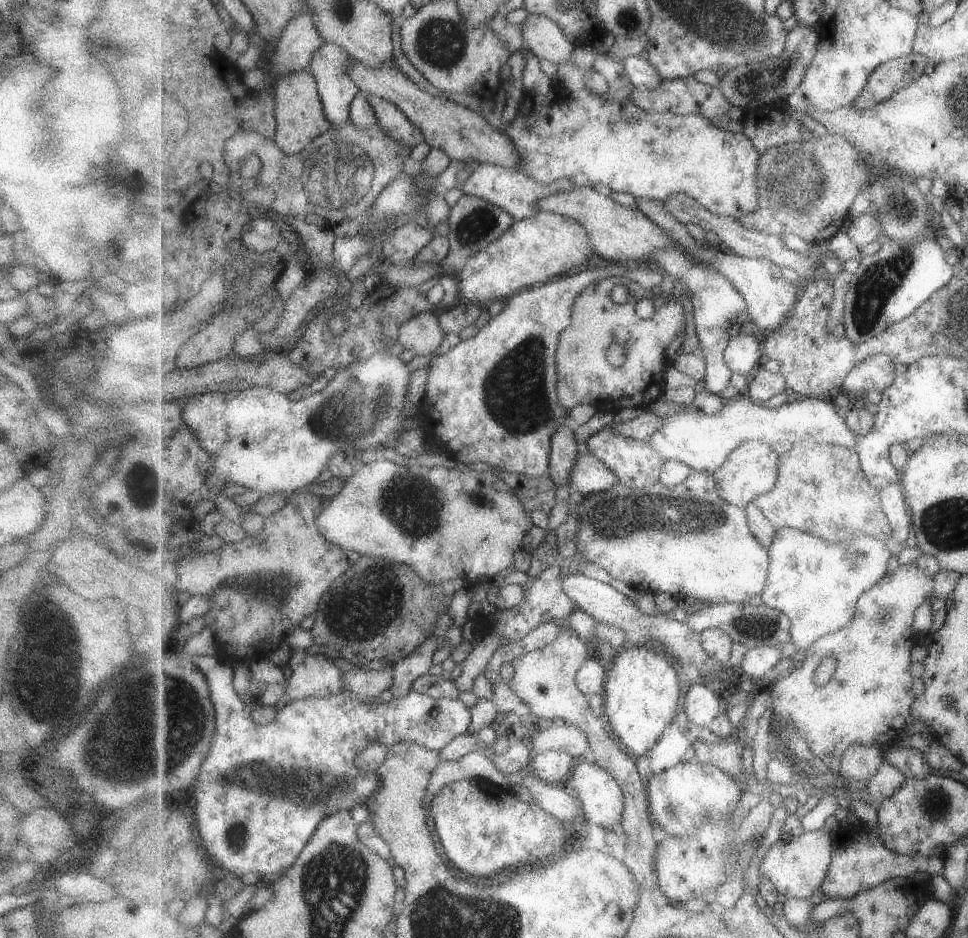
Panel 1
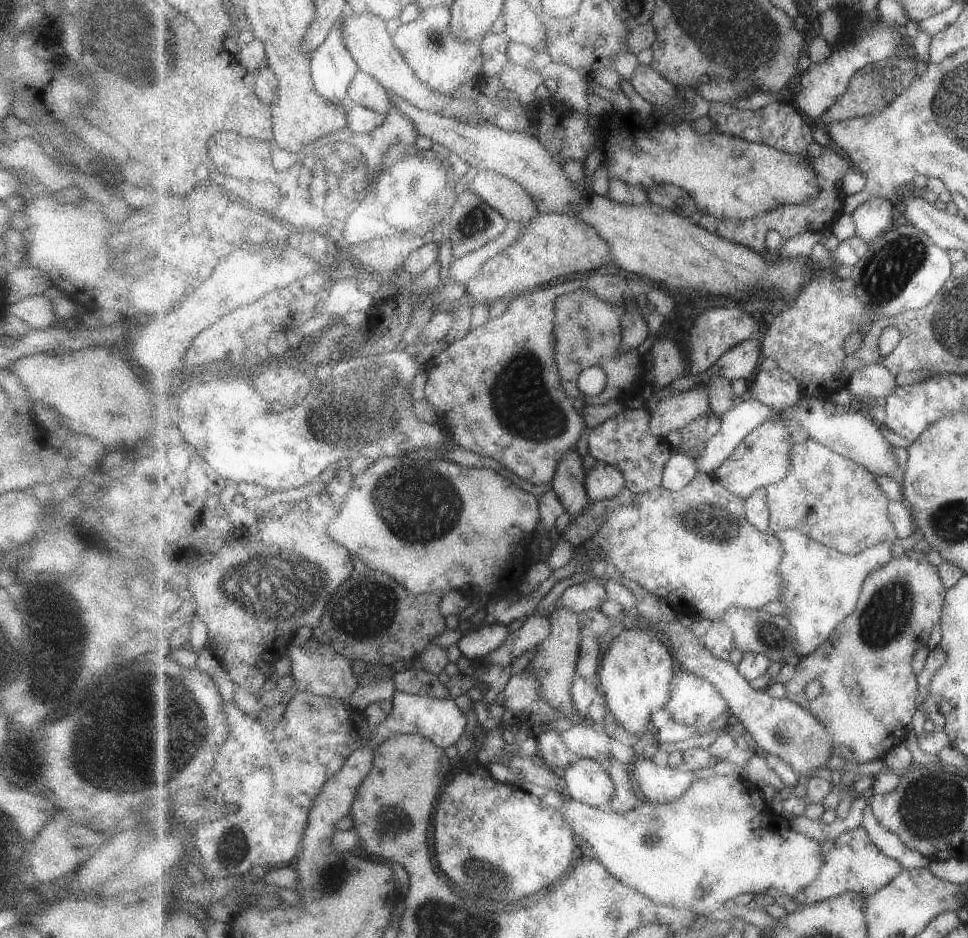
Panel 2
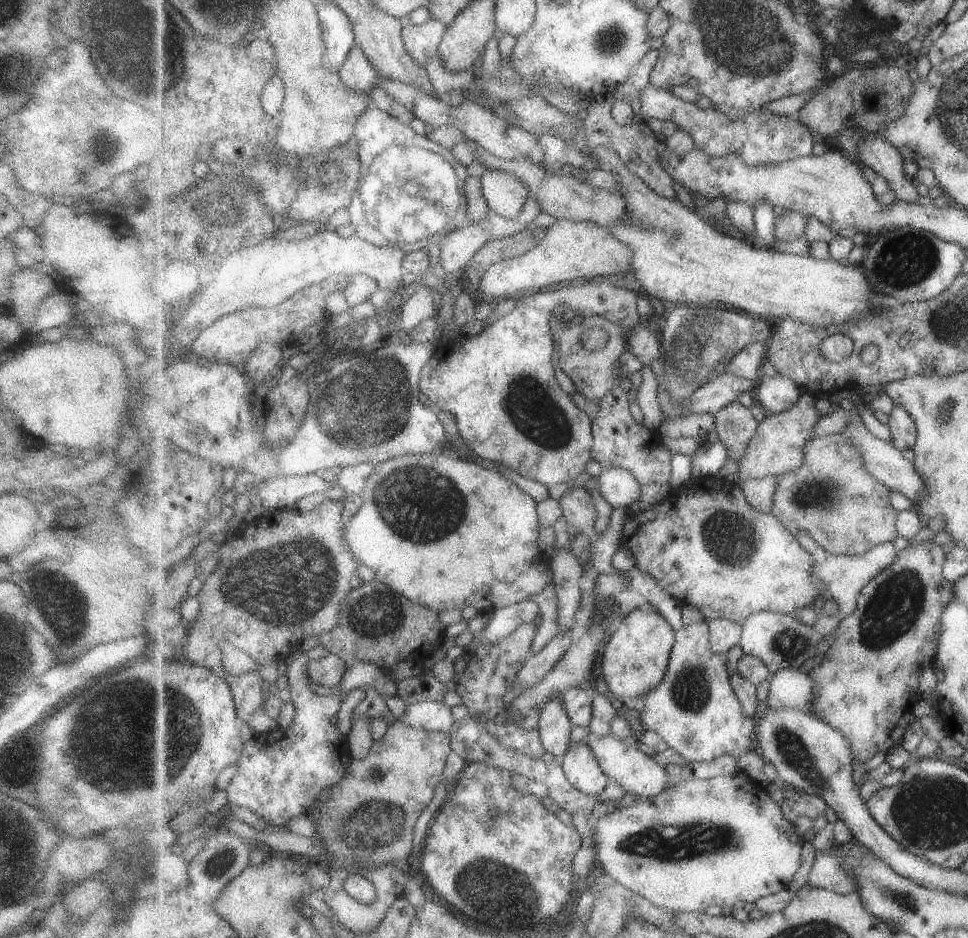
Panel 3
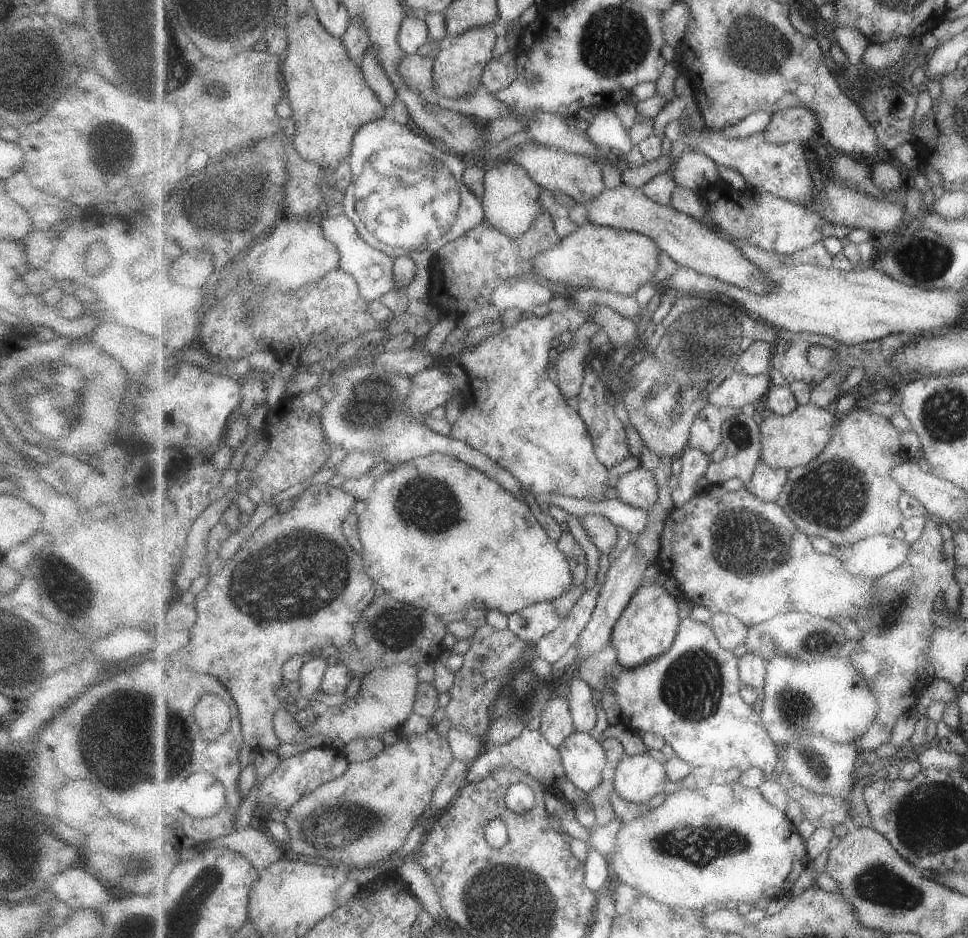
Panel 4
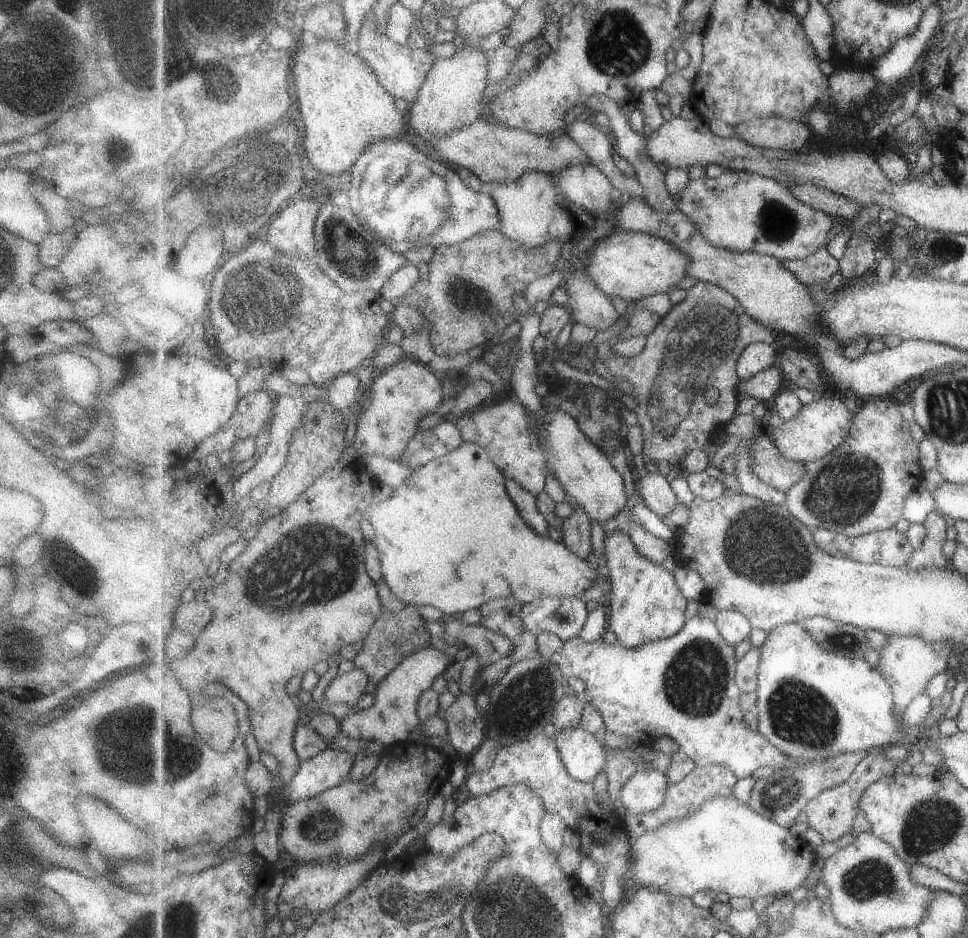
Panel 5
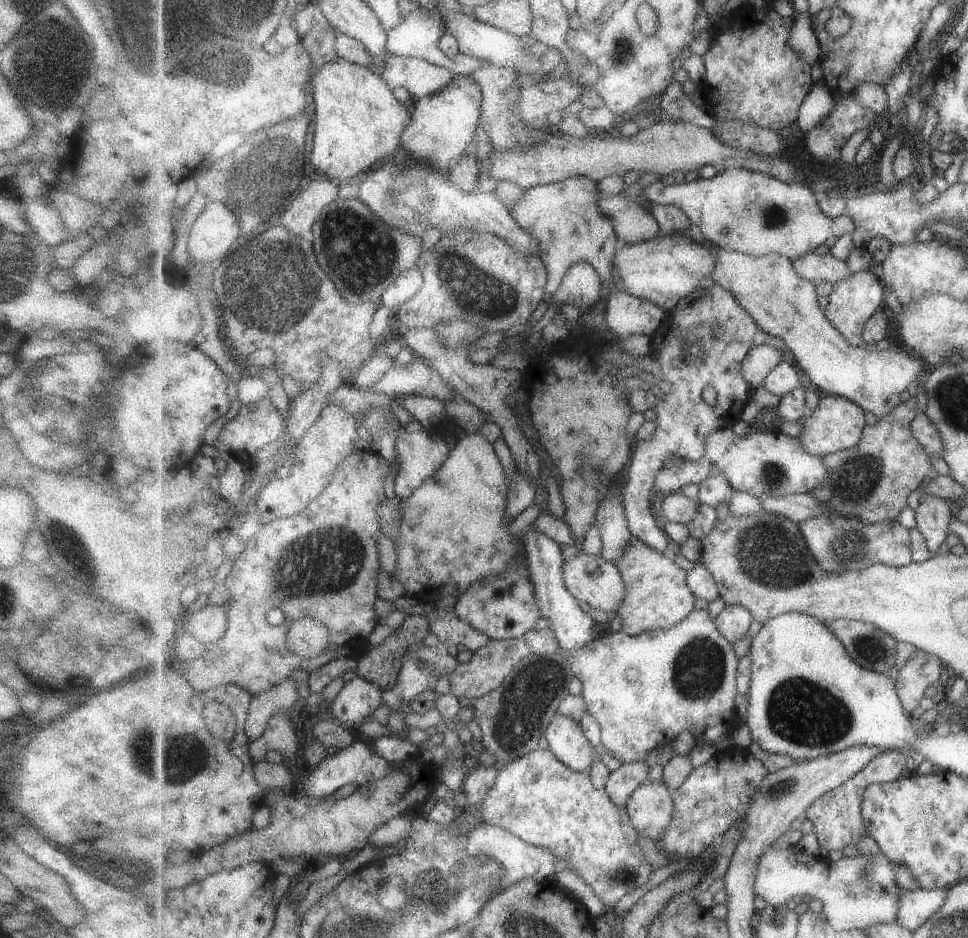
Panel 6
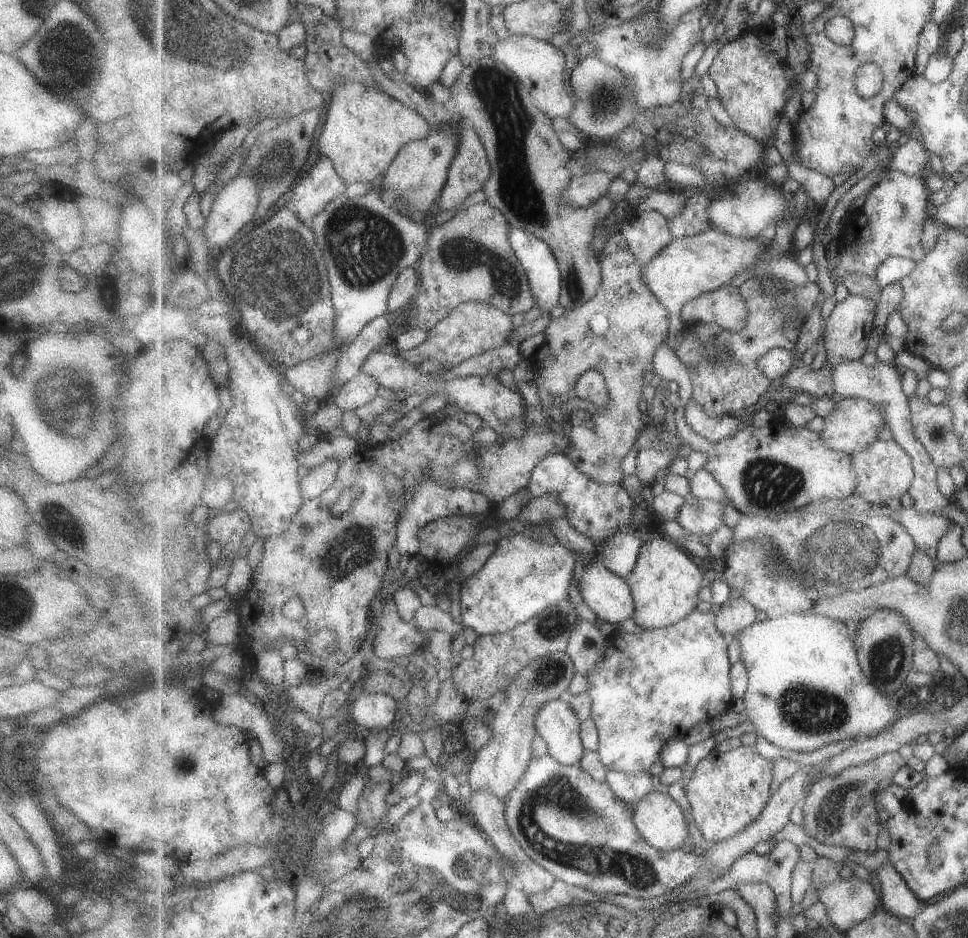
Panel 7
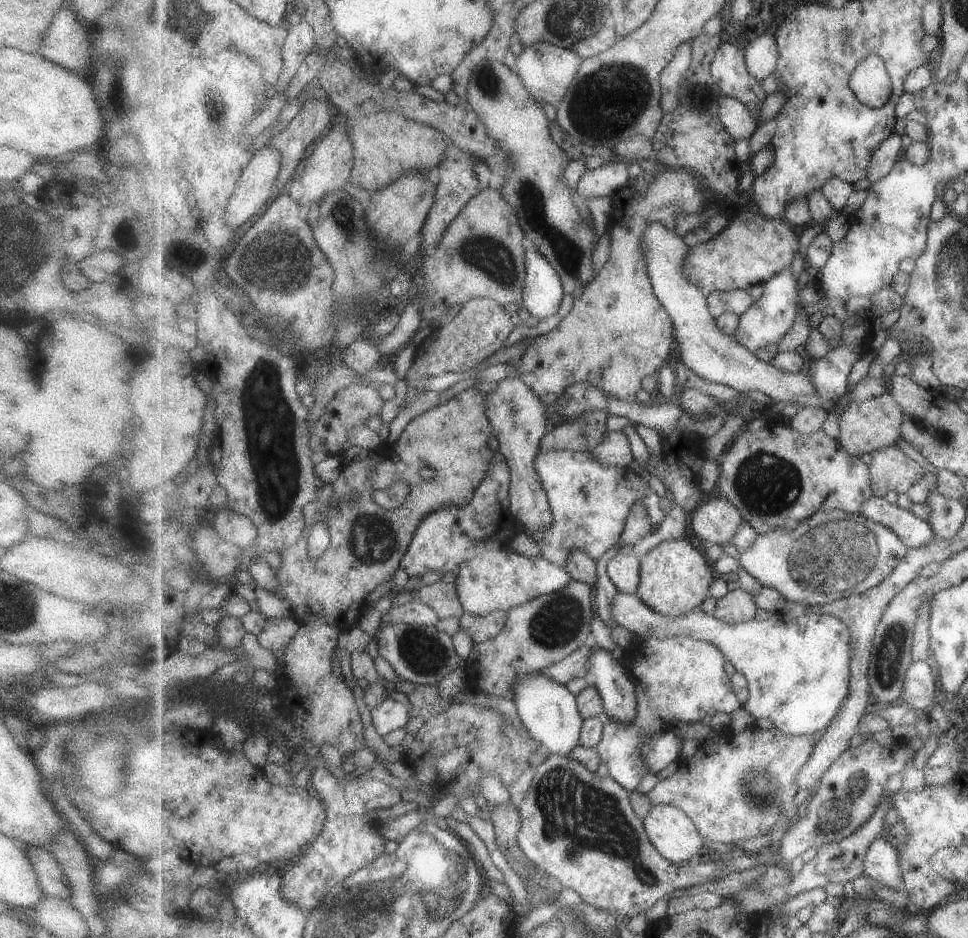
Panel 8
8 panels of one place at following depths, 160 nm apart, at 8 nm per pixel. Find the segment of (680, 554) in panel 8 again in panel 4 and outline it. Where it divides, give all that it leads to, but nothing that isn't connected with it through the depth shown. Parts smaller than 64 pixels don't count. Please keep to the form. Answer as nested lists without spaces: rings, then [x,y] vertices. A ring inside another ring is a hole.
[[[585,515],[579,517],[583,528],[596,548],[605,555],[614,552],[619,538],[619,528],[608,518],[601,515]],[[646,580],[631,598],[631,602],[617,621],[612,632],[612,642],[617,652],[617,662],[630,669],[652,661],[670,649],[680,630],[679,602],[670,585]]]

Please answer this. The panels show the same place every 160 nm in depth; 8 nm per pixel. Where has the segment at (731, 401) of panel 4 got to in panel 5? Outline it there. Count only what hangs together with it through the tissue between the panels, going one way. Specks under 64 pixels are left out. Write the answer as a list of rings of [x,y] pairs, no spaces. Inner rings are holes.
[[[776,364],[772,368],[749,378],[749,380],[740,380],[737,384],[739,399],[757,398],[761,402],[767,402],[771,398],[776,398],[788,386],[785,374]]]

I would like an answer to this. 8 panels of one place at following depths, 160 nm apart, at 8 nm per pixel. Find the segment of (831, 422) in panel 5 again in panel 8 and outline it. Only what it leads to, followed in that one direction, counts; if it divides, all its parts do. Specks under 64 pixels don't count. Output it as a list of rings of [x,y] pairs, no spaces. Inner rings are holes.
[[[888,391],[879,397],[853,401],[838,415],[839,418],[839,442],[849,454],[862,457],[875,453],[875,450],[883,450],[894,446],[895,442],[902,438],[901,426],[905,421],[905,411]]]

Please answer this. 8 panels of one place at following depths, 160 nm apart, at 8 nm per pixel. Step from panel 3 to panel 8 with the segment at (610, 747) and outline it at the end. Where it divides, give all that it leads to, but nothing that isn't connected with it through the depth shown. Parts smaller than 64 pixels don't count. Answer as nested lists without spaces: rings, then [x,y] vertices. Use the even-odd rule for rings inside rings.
[[[669,804],[653,805],[644,819],[645,830],[663,858],[681,864],[701,857],[704,836],[696,823],[679,808]]]

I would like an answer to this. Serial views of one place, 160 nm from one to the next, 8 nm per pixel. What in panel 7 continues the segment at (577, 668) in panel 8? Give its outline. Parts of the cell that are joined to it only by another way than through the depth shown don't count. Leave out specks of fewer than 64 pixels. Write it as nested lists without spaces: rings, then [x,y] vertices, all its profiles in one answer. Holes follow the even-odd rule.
[[[549,653],[540,659],[534,660],[528,664],[513,681],[513,684],[498,692],[495,696],[484,700],[483,702],[475,702],[473,706],[473,714],[475,718],[480,718],[486,722],[492,730],[492,737],[489,742],[483,746],[476,754],[476,760],[472,764],[472,769],[468,774],[469,787],[471,791],[487,791],[498,796],[504,803],[506,798],[511,794],[511,791],[516,787],[516,784],[525,776],[528,766],[530,765],[532,754],[531,744],[533,738],[537,736],[535,730],[536,712],[551,699],[565,697],[564,692],[569,688],[570,682],[576,675],[573,659],[569,653]]]

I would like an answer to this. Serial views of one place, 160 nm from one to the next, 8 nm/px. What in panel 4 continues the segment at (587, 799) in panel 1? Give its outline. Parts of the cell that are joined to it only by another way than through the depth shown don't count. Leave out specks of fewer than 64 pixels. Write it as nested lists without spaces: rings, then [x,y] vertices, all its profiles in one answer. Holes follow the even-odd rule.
[[[575,732],[558,748],[568,779],[588,793],[601,784],[601,772],[607,764],[605,750],[589,732]]]

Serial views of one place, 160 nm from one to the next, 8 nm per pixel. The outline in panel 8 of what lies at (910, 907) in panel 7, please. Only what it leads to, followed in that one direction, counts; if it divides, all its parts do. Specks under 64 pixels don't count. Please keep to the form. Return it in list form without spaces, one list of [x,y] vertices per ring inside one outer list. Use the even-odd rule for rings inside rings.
[[[879,836],[867,852],[865,875],[898,894],[903,894],[903,874],[900,869],[899,849]]]

